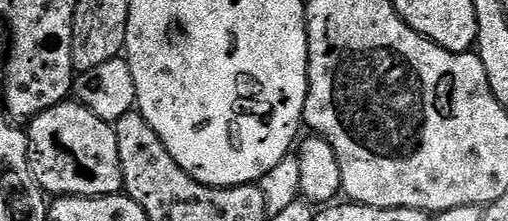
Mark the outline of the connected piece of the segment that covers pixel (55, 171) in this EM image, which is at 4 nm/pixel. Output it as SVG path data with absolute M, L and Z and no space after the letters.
M67 101L44 109L44 113L29 120L26 144L32 177L47 196L83 195L85 199L92 199L96 195L117 195L123 190L120 149L116 145L113 126L92 114L83 103Z

